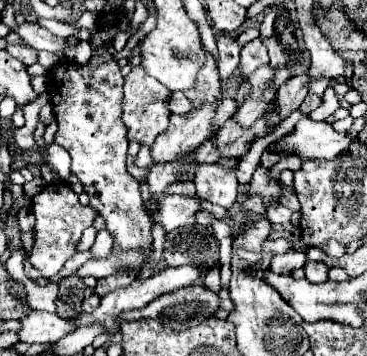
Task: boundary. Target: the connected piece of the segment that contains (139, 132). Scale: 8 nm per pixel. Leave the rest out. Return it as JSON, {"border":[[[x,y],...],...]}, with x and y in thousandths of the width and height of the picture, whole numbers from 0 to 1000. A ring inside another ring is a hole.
{"border":[[[387,183],[365,188],[338,233],[338,284],[332,284],[332,340],[349,357],[349,396],[376,396],[381,407],[403,407],[414,413],[420,390],[431,385],[431,374],[452,368],[452,351],[463,346],[463,256],[436,239],[431,228],[420,228],[420,216],[409,216],[398,205],[398,194],[387,194]]]}

